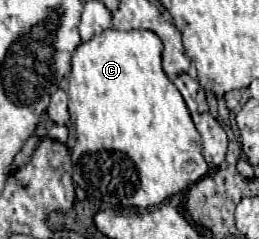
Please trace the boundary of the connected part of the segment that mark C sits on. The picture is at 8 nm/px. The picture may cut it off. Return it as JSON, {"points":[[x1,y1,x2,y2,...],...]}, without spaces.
{"points":[[105,30,73,52,69,80,69,140,73,180,109,208,149,208,171,194,187,190,209,170,201,156,201,136,189,116,185,100,161,68,163,44,149,30]]}

